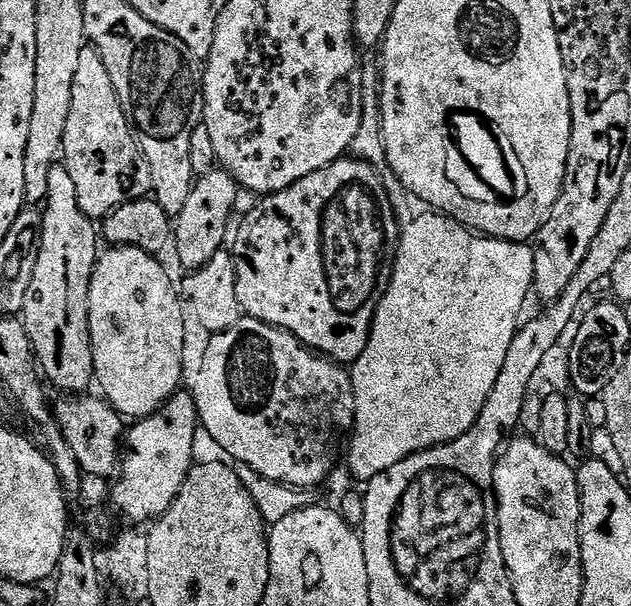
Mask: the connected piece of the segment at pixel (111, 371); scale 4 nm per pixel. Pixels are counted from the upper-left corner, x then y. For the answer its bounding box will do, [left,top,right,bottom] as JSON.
[88,246,186,418]

